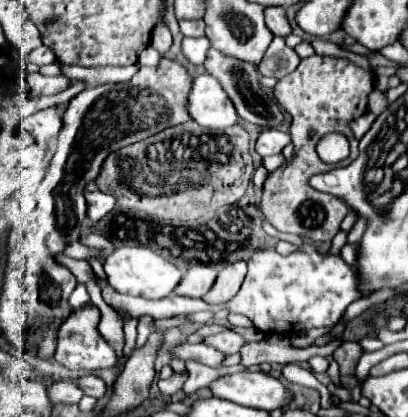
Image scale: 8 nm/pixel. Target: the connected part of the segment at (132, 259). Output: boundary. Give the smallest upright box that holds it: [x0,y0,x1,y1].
[103,246,183,300]

